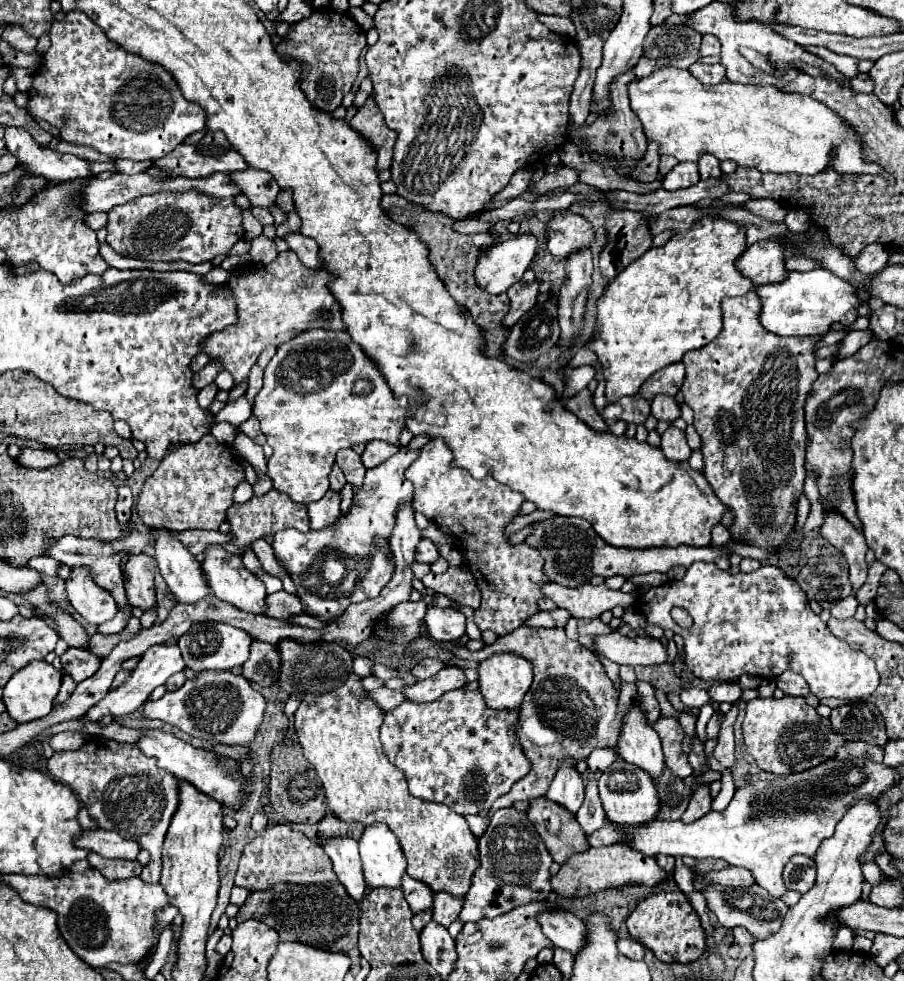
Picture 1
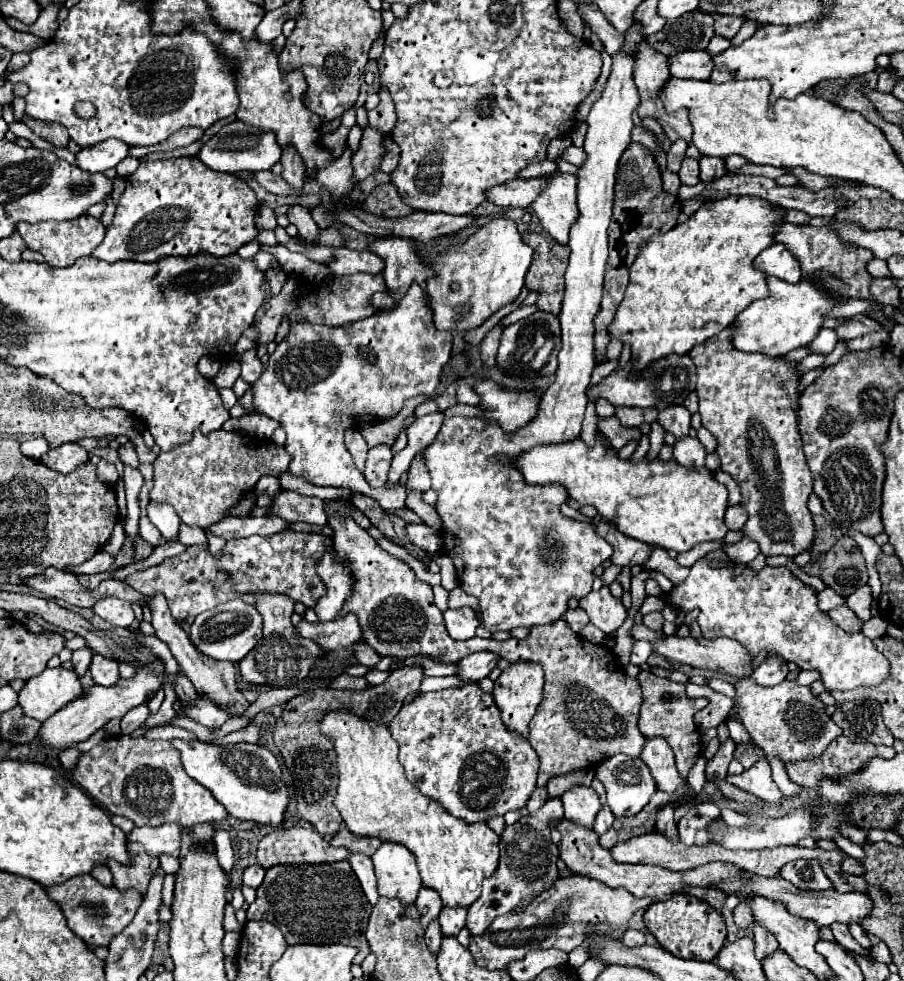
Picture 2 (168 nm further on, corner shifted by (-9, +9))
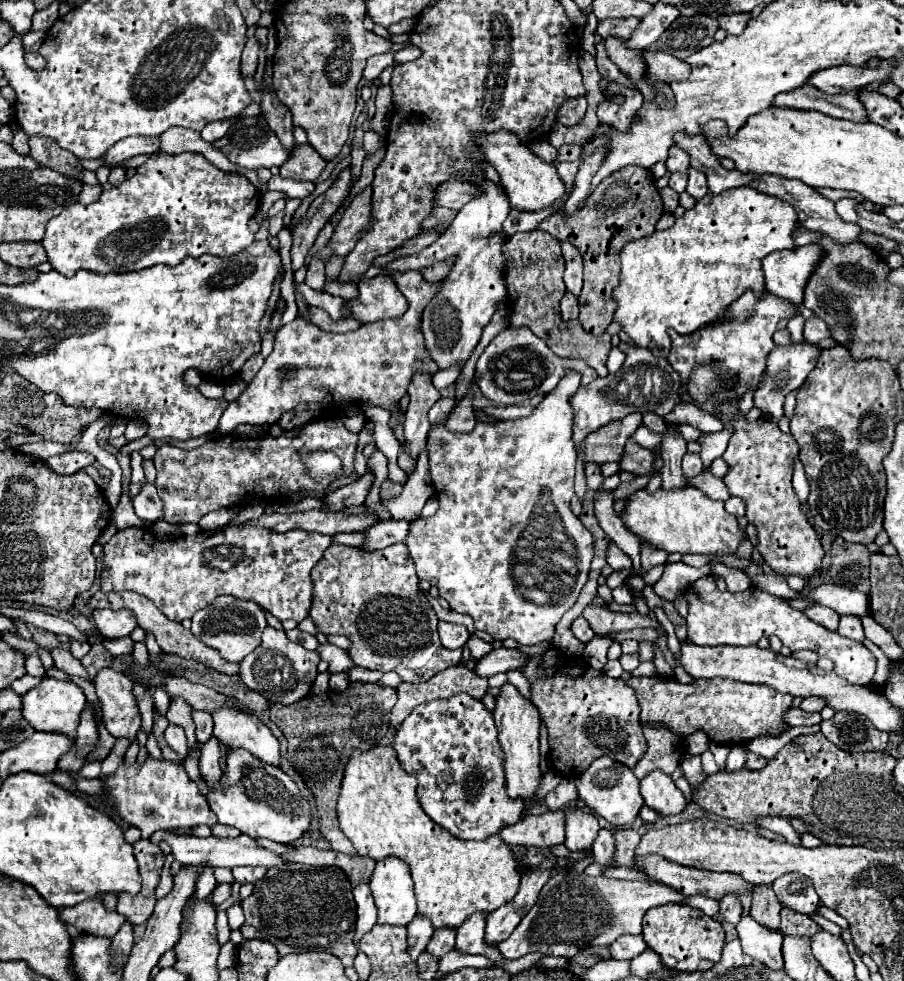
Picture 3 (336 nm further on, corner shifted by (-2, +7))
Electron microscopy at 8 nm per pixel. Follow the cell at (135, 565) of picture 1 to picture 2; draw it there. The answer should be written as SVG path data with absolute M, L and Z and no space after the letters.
M155 594L151 598L151 614L153 614L153 622L151 624L155 628L155 636L169 646L171 654L179 662L179 670L193 682L197 692L203 694L205 698L209 698L211 702L215 702L219 708L227 710L231 716L243 716L243 712L247 710L249 702L245 700L245 696L241 694L241 690L235 684L235 666L231 662L219 662L219 660L207 658L205 654L201 654L195 648L195 644L189 640L185 630L181 626L175 626L175 620L173 620L171 612L167 610L167 600L163 598L163 594Z

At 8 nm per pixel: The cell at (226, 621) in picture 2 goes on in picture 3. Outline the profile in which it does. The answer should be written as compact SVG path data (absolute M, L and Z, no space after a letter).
M220 596L214 604L192 616L192 634L210 648L216 648L228 662L240 662L246 654L250 654L260 644L264 628L266 618L262 608L254 600L240 600L232 596Z

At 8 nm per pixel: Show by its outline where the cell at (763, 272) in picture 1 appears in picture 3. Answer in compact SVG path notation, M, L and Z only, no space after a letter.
M816 244L768 254L762 260L766 290L772 292L774 296L800 304L804 296L806 280L810 278L816 264L820 262L820 256L822 252Z

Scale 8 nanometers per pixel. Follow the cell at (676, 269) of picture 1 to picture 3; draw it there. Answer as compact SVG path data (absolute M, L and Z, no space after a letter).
M734 188L734 190L728 190L728 192L722 192L722 194L710 194L704 196L702 200L698 200L698 204L690 210L684 212L682 218L676 218L674 226L668 228L668 230L662 230L662 232L654 232L652 236L646 236L646 238L640 238L640 240L634 240L630 242L626 248L622 248L620 252L620 258L622 258L622 272L620 272L620 284L618 288L614 290L614 300L616 300L616 312L614 312L614 320L622 326L622 330L632 338L632 342L636 346L646 346L652 350L654 356L660 356L660 358L666 358L668 352L670 352L670 336L668 336L668 328L674 328L678 334L690 334L694 332L696 328L702 328L714 320L718 320L726 308L738 300L748 288L752 288L756 294L762 294L764 292L764 278L762 278L762 258L776 252L776 250L786 250L786 248L794 248L794 242L792 242L792 230L796 226L796 212L790 204L784 204L784 200L776 200L774 196L764 196L762 192L756 192L754 188Z

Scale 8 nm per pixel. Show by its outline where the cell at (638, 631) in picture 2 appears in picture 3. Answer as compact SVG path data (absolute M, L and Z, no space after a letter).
M594 636L584 648L584 658L588 660L588 664L592 664L596 670L602 670L608 661L608 646L612 642L614 640L610 636Z

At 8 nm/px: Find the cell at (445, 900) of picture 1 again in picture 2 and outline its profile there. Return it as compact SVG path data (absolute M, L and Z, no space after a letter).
M443 908L441 910L441 916L439 916L439 924L441 924L441 934L443 936L457 936L461 932L461 928L465 926L465 916L467 916L467 910L463 908Z

